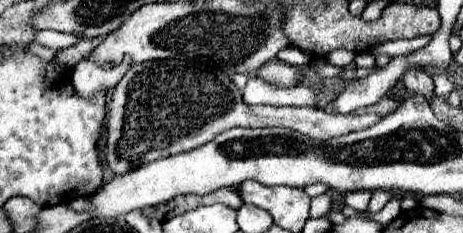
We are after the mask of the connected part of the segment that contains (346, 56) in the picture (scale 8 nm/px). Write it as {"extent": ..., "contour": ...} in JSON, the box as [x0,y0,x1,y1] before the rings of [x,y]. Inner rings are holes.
{"extent":[327,49,358,67],"contour":[[[339,49],[339,50],[335,50],[333,52],[331,52],[327,57],[327,61],[328,63],[335,65],[335,66],[339,66],[339,67],[343,67],[346,66],[350,63],[352,63],[358,53],[353,52],[353,51],[349,51],[349,50],[345,50],[345,49]]]}

